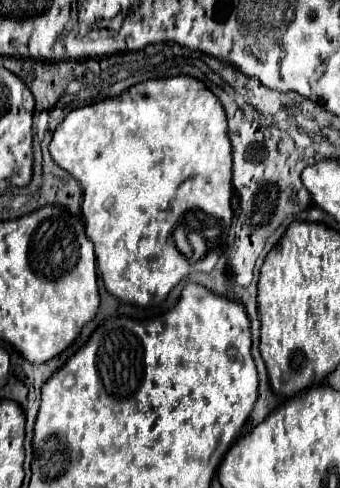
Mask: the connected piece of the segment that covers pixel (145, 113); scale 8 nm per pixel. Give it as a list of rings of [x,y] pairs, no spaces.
[[[175,76],[169,80],[147,80],[141,84],[131,86],[129,90],[121,92],[119,96],[105,98],[97,104],[83,106],[77,110],[71,110],[55,128],[53,142],[49,146],[53,160],[71,172],[75,180],[83,188],[83,220],[85,220],[85,234],[95,244],[95,256],[97,256],[97,270],[103,276],[105,288],[111,296],[115,296],[121,302],[137,304],[137,306],[149,306],[153,302],[163,302],[167,294],[191,272],[211,272],[219,260],[219,256],[225,252],[227,246],[227,232],[231,226],[231,140],[227,136],[227,116],[217,100],[217,96],[197,78],[193,76]]]

